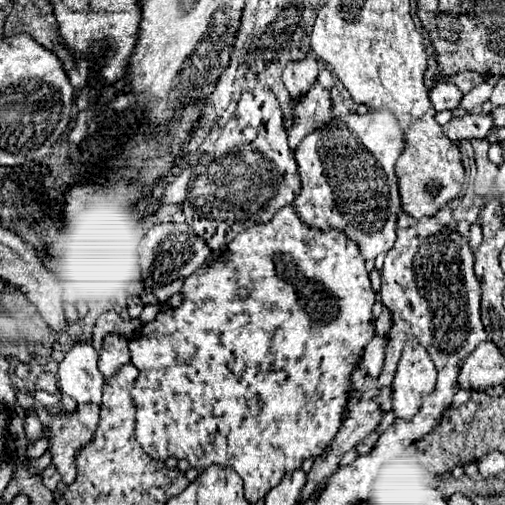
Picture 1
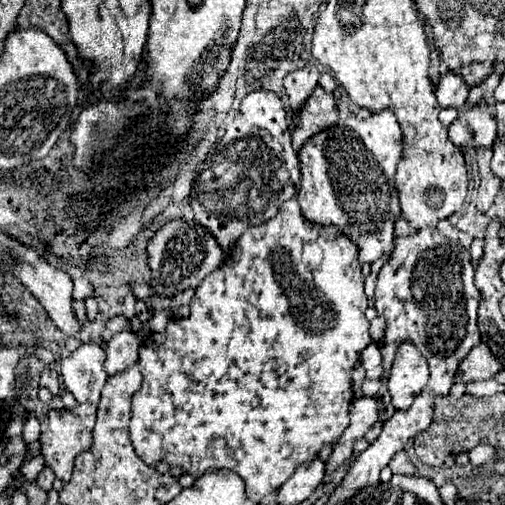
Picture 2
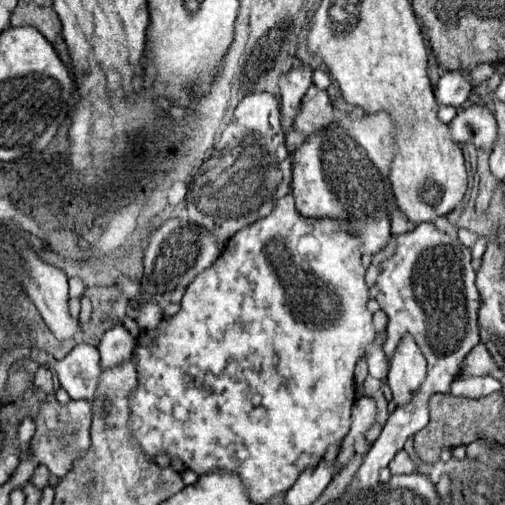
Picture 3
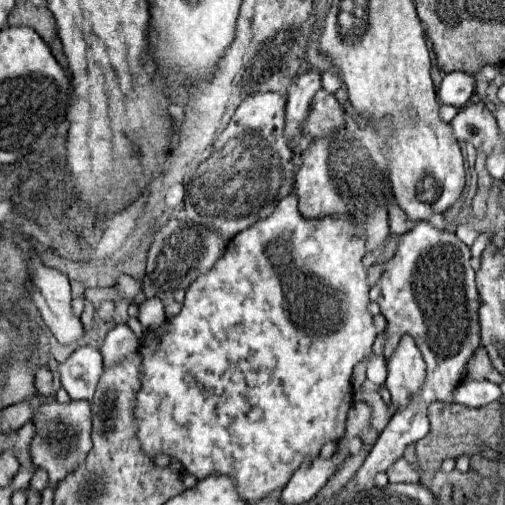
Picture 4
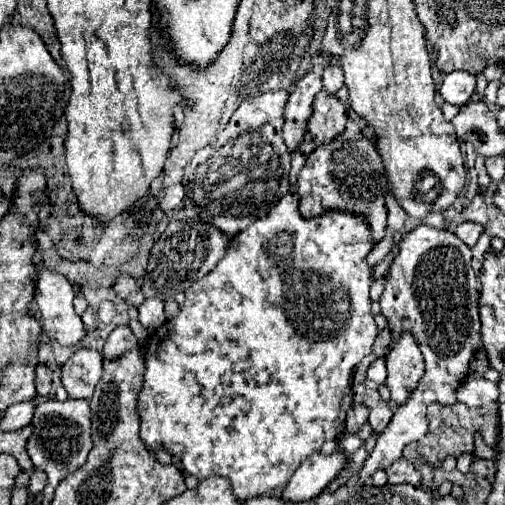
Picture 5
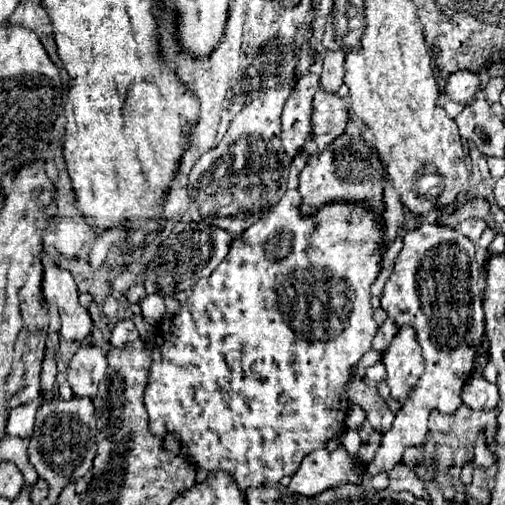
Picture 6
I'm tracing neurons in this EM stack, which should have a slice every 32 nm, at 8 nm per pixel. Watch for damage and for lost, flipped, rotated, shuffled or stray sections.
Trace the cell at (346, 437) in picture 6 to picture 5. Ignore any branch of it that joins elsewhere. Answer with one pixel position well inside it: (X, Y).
(350, 442)

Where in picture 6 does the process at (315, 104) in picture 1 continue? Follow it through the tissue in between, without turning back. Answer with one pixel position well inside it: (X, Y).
(331, 115)

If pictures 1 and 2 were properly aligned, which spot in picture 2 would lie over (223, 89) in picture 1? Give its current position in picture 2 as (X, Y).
(227, 90)

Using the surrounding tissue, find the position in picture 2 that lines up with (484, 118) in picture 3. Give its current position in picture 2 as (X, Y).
(485, 119)

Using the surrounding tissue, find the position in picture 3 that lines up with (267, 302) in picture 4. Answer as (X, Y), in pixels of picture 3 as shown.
(266, 299)

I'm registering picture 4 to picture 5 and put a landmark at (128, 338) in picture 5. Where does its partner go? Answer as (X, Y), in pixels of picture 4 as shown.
(128, 338)

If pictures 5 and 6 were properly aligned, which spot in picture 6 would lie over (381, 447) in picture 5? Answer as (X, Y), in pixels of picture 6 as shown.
(382, 451)

